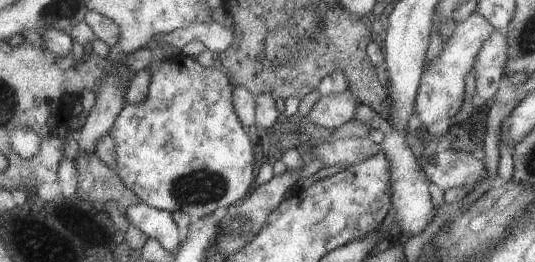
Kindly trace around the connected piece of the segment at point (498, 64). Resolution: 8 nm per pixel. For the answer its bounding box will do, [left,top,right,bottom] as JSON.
[474,29,506,108]

